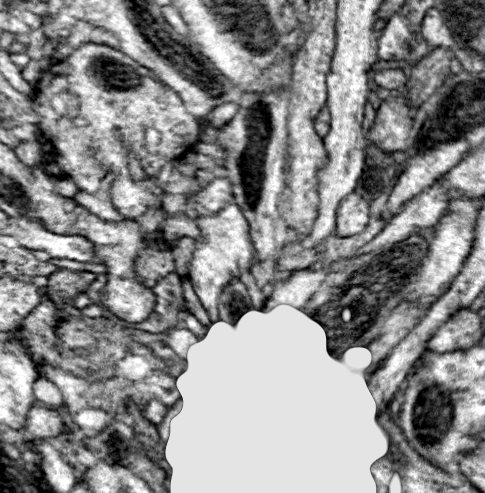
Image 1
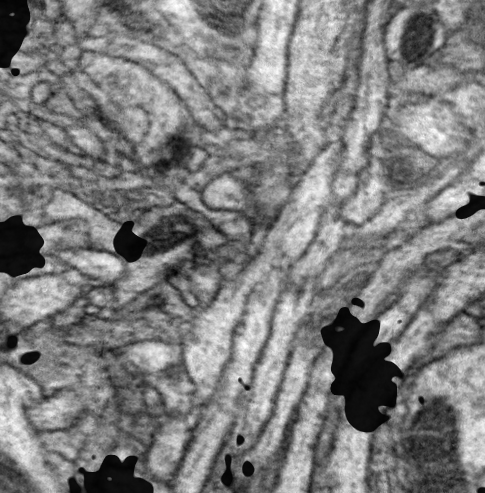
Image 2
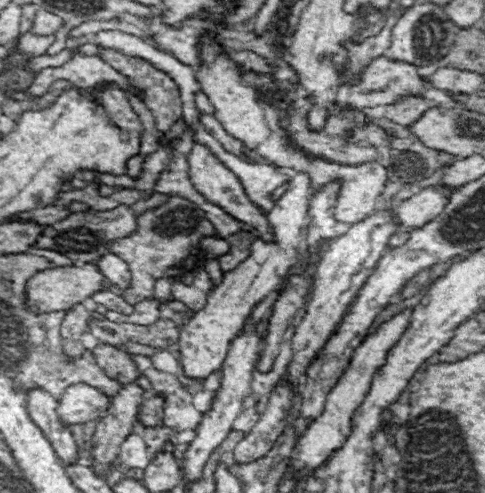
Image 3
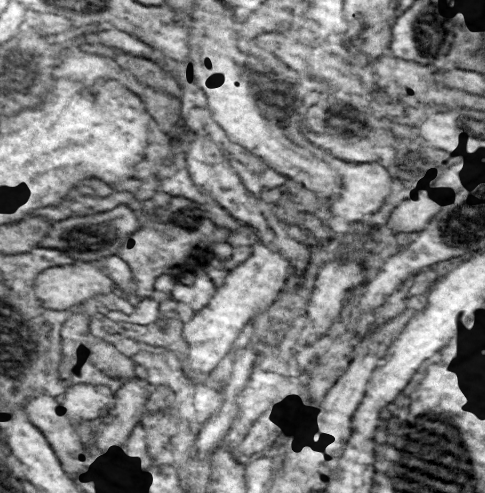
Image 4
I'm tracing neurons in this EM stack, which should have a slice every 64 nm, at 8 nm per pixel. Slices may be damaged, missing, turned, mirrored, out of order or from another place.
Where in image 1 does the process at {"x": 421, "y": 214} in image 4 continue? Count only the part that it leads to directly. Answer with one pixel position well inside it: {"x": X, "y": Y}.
{"x": 474, "y": 176}

